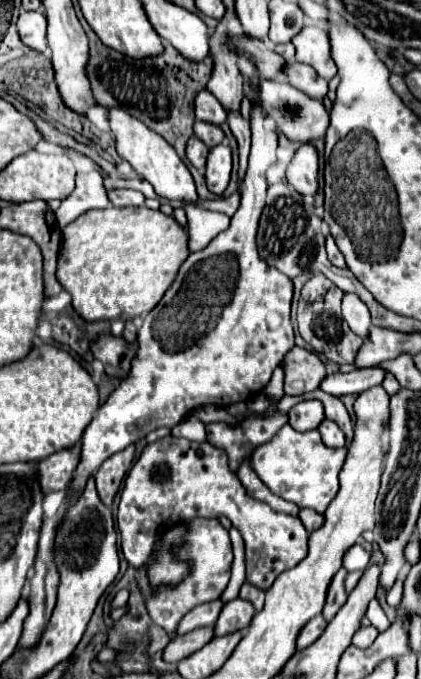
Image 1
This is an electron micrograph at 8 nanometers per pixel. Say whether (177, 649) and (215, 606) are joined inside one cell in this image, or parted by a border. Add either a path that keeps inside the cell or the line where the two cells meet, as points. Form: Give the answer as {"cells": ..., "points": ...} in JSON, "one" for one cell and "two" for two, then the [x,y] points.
{"cells":"two","points":[[175,636],[186,635],[187,633],[190,633],[191,631],[198,629],[199,627],[213,626]]}

